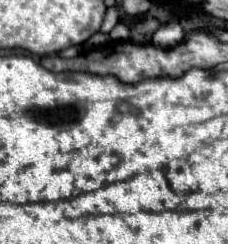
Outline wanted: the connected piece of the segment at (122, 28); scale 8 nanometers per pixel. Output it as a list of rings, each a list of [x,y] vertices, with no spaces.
[[[117,23],[115,29],[109,33],[109,37],[115,41],[127,41],[129,35],[131,35],[131,25],[127,25],[127,23]]]

